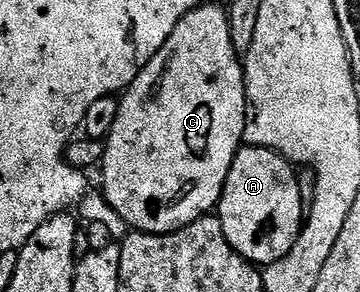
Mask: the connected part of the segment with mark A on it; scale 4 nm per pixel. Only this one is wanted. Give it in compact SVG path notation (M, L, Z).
M245 145L233 158L223 185L219 218L227 241L254 265L268 265L287 257L301 236L307 203L301 200L301 183L293 171L294 164L266 147Z

